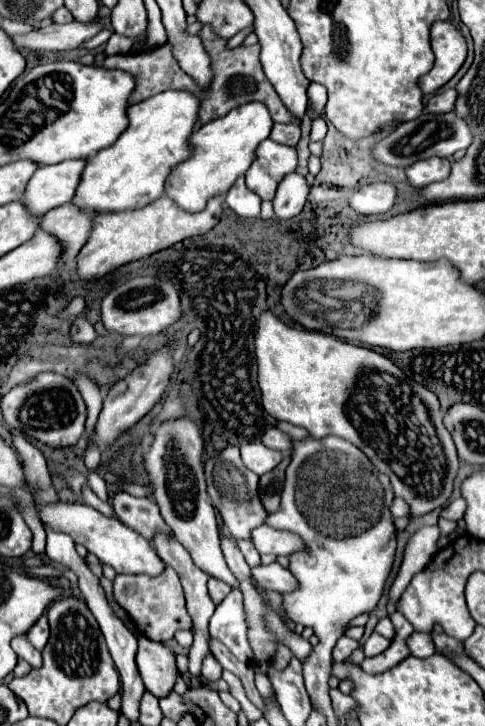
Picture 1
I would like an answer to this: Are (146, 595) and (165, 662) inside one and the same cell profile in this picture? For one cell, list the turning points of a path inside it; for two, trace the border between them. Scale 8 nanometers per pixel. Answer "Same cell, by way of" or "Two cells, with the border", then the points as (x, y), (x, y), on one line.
Two cells, with the border (140, 635), (147, 636), (149, 639), (155, 640), (156, 642), (165, 643)

